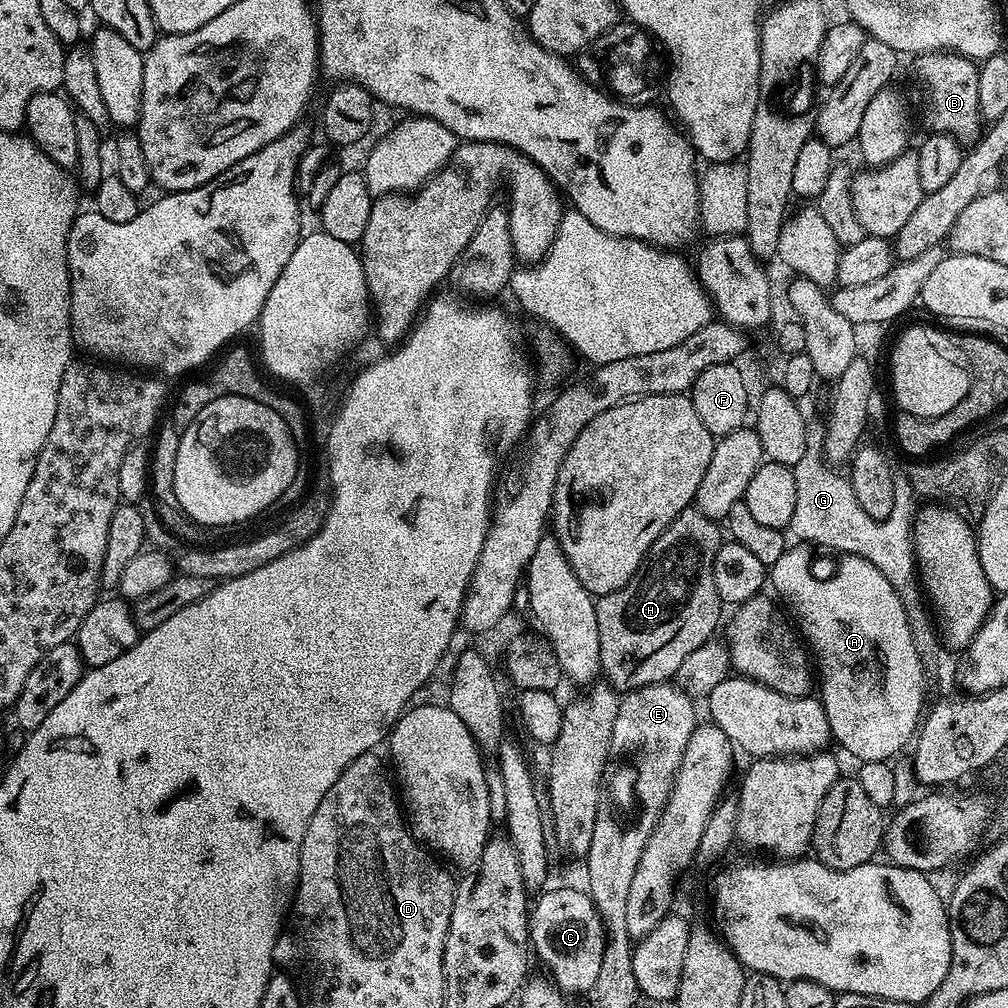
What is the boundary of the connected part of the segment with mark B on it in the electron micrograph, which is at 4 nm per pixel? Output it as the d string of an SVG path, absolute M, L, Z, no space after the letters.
M925 52L916 64L916 80L924 87L924 120L933 133L944 132L961 142L975 141L982 132L982 113L980 110L980 91L978 90L977 61L967 56L959 56L957 52Z

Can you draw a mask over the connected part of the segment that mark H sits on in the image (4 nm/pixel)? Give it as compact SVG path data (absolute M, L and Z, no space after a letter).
M695 506L683 508L672 519L670 526L666 526L660 539L650 546L648 555L641 562L639 570L618 590L596 600L600 666L603 675L609 681L624 680L624 676L632 672L632 664L636 664L640 656L648 656L648 652L656 652L664 636L672 636L672 632L680 632L680 628L684 628L684 616L688 616L688 612L680 608L680 604L684 604L684 592L700 592L700 620L696 620L696 624L700 624L700 632L696 632L696 636L700 636L700 640L704 643L713 639L715 632L712 631L720 624L720 608L722 609L720 595L714 586L714 558L722 543L720 532L722 536L721 525L706 514L702 514L699 508Z

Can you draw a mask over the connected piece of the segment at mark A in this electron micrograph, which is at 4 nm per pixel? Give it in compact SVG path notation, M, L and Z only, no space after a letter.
M845 554L839 557L836 573L832 578L819 581L808 570L804 570L800 576L800 584L804 588L782 589L779 599L784 599L792 607L797 620L795 623L798 628L800 623L799 631L818 665L818 699L826 710L832 740L839 747L856 755L859 761L891 761L899 757L899 752L907 744L909 747L913 743L926 708L926 668L916 653L898 588L866 558Z

